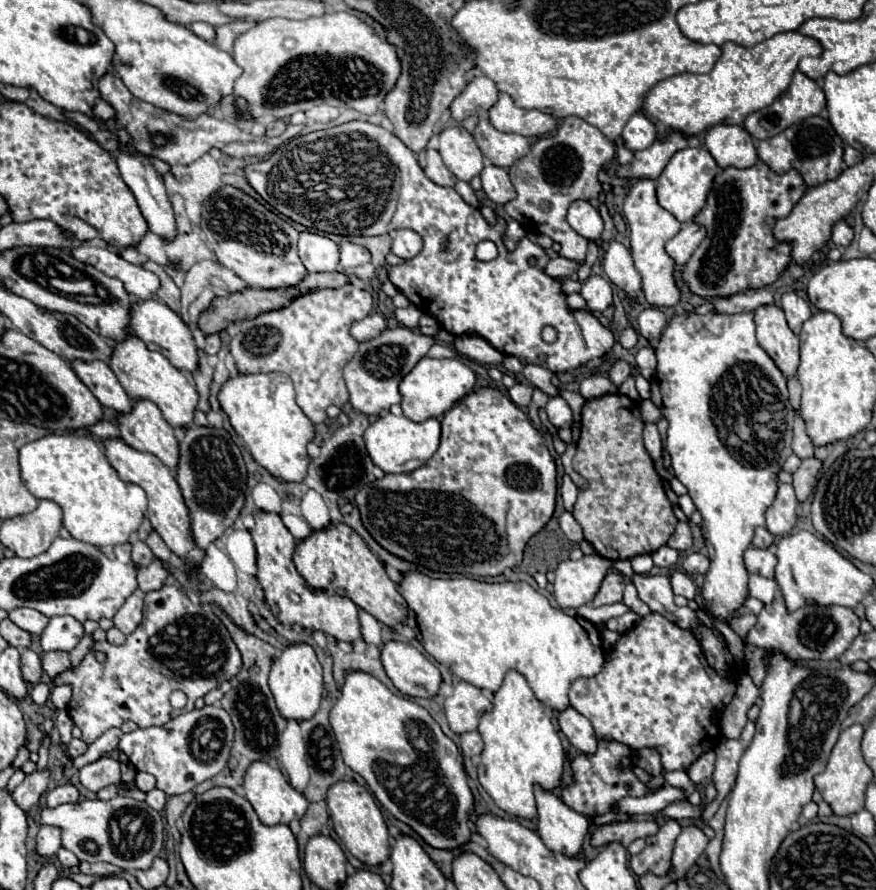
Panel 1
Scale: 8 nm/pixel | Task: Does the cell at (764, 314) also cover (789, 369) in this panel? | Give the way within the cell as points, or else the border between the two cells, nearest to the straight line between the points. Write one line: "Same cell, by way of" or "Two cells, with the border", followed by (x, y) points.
Same cell, by way of (772, 343), (782, 353)

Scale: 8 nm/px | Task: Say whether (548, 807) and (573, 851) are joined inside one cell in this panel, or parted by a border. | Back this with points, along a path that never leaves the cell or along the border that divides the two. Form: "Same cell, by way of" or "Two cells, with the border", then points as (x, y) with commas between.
Same cell, by way of (553, 814)

